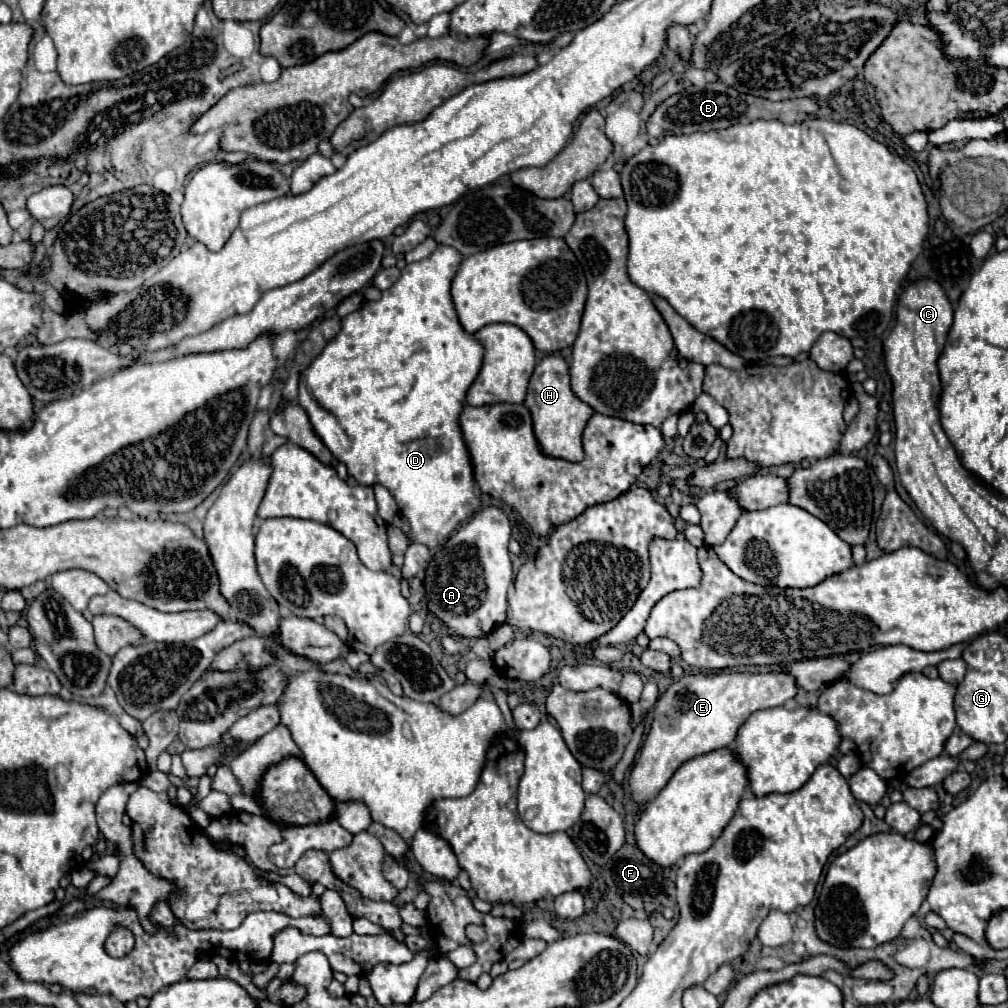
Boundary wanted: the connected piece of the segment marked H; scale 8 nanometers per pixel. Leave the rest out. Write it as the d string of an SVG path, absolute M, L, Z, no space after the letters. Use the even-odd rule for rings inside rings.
M544 356L544 362L540 360L536 364L534 374L530 376L528 382L528 394L524 406L530 410L536 442L546 456L562 458L568 462L580 462L584 458L582 430L588 418L594 414L594 410L588 404L584 404L580 398L576 398L576 394L572 392L568 364L564 362L562 356Z

